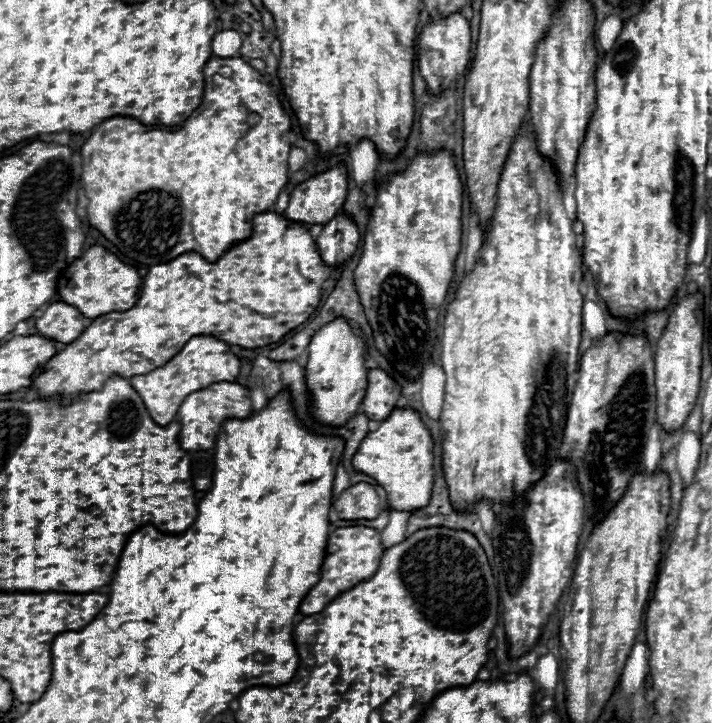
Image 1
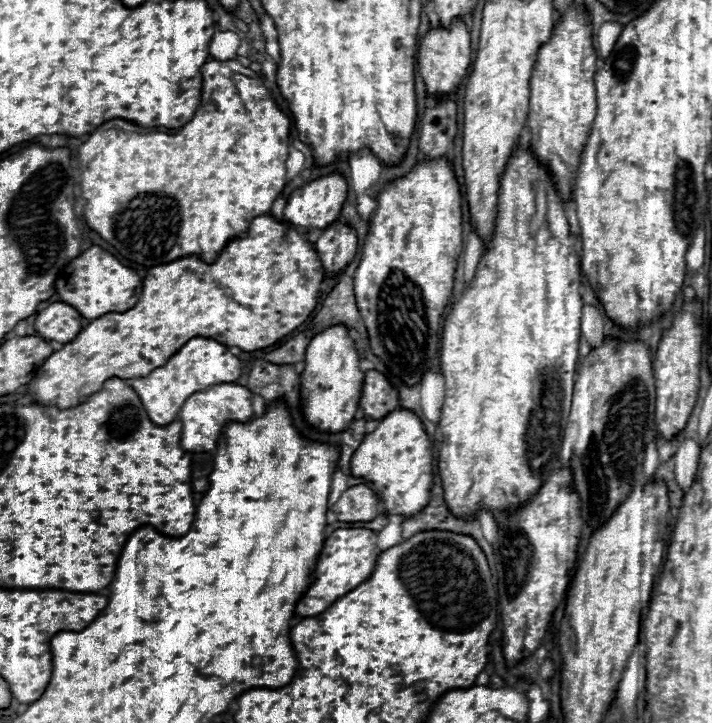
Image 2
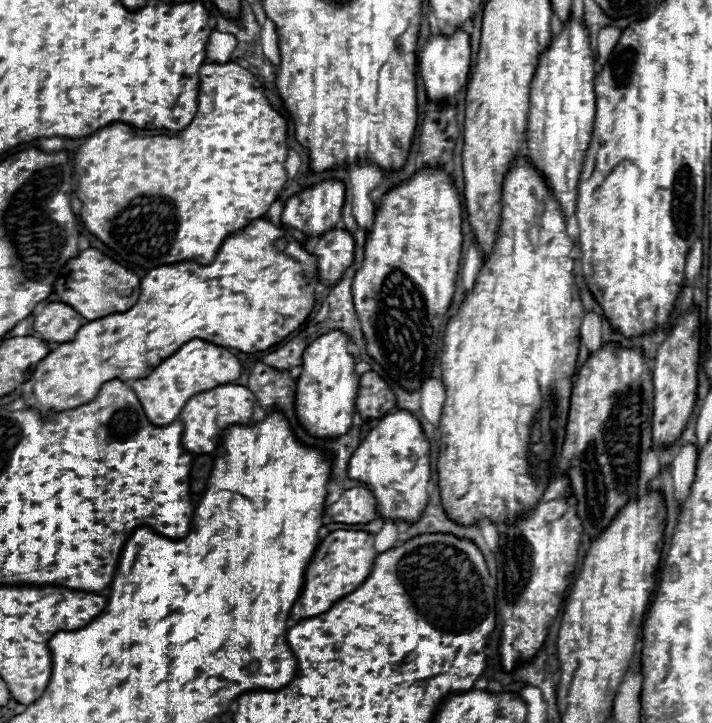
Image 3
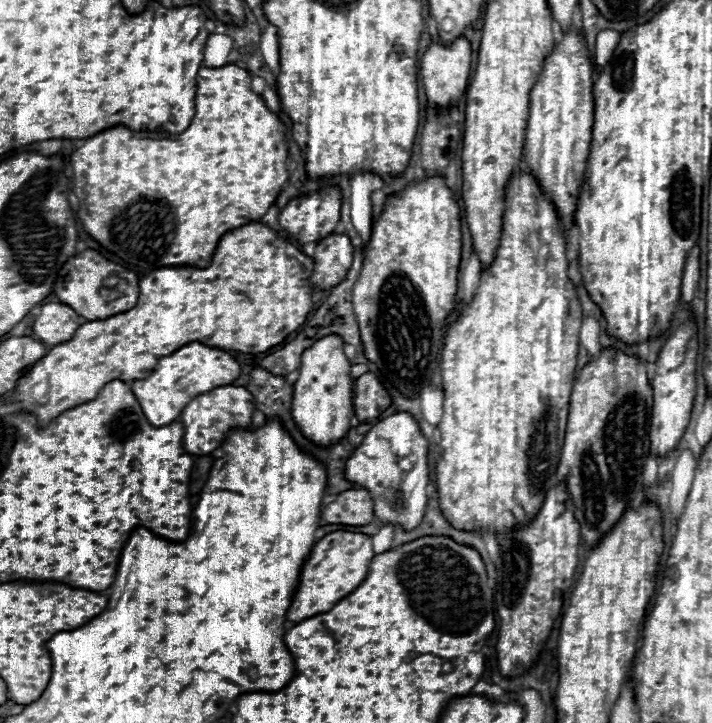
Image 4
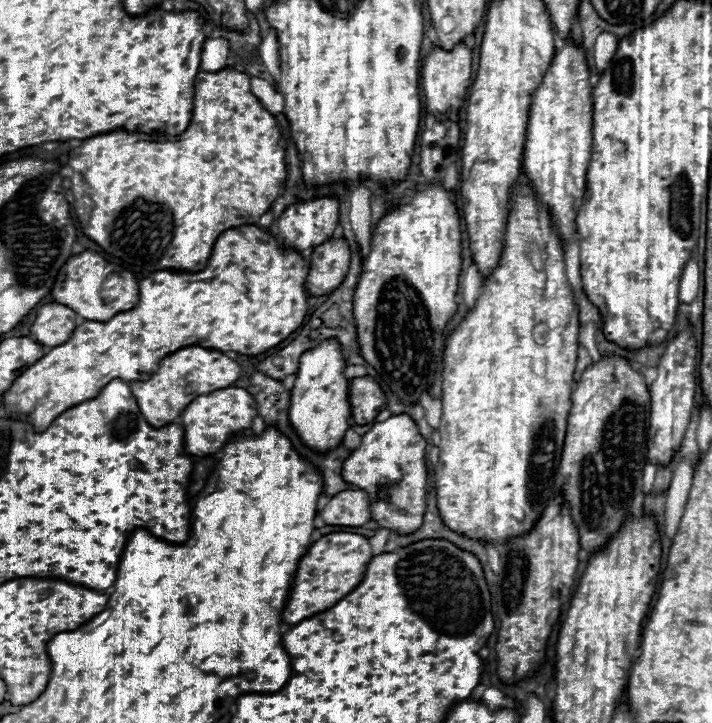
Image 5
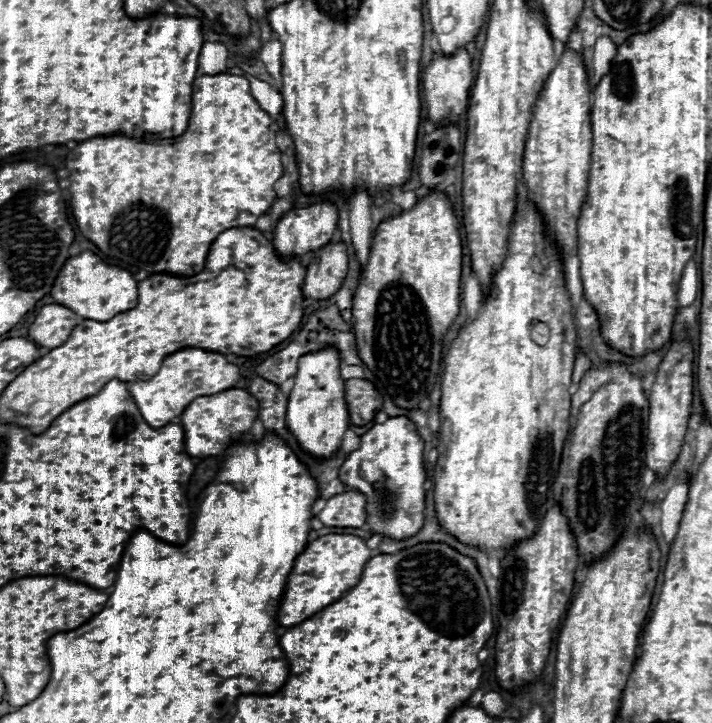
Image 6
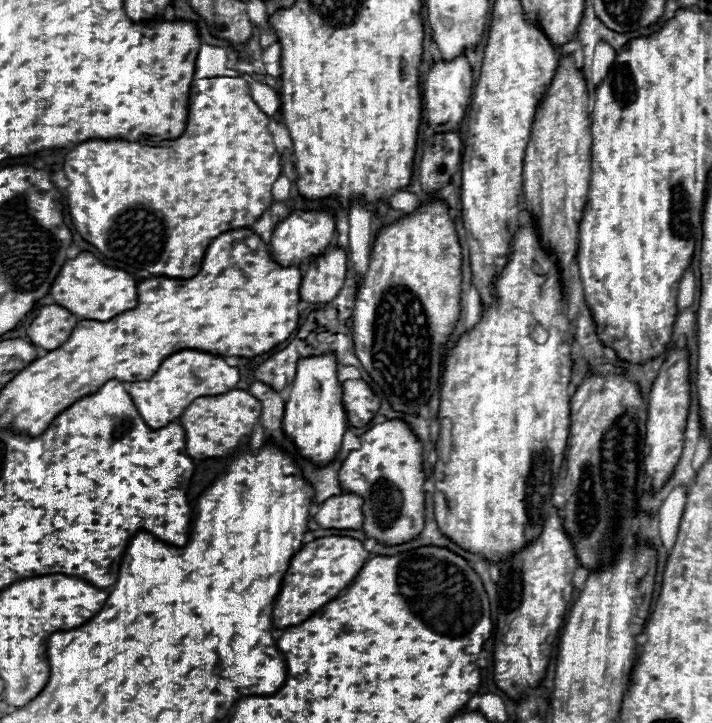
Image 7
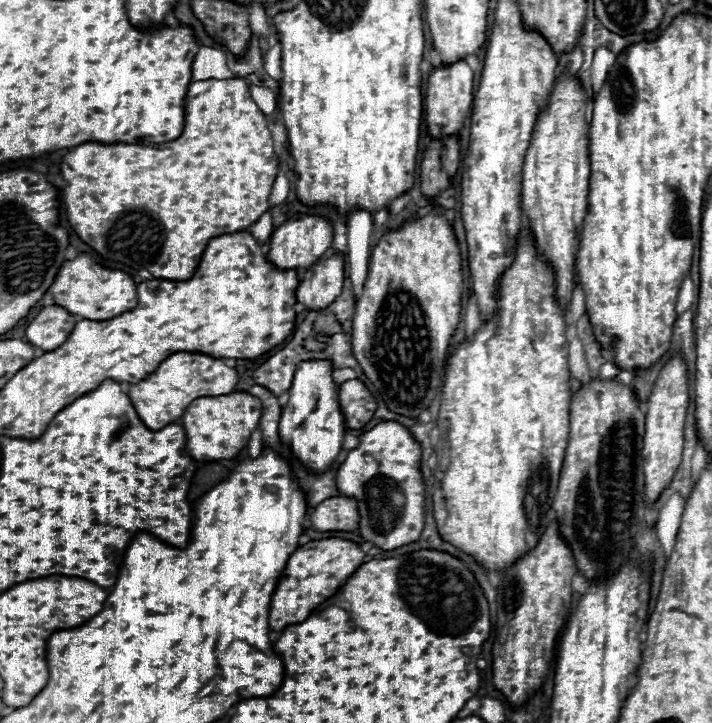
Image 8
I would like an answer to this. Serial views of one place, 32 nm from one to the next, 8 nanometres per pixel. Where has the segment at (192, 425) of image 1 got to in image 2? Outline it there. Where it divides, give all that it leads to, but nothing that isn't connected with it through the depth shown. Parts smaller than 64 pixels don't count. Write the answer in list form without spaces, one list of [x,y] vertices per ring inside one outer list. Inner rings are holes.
[[[222,382],[222,384],[210,386],[208,390],[194,392],[192,396],[186,398],[184,406],[178,412],[178,420],[182,422],[180,446],[188,452],[210,452],[216,448],[220,430],[226,422],[232,422],[232,420],[246,422],[250,418],[252,418],[252,392],[246,386]]]

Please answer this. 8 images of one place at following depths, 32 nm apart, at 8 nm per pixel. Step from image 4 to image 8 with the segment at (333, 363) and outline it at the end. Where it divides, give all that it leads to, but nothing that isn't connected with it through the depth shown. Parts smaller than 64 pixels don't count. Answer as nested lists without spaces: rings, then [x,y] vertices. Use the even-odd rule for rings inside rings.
[[[306,360],[298,364],[290,386],[288,404],[282,408],[280,418],[280,438],[284,444],[290,444],[296,460],[306,464],[314,472],[326,470],[342,450],[342,438],[346,432],[344,414],[338,400],[340,386],[332,378],[330,360]]]

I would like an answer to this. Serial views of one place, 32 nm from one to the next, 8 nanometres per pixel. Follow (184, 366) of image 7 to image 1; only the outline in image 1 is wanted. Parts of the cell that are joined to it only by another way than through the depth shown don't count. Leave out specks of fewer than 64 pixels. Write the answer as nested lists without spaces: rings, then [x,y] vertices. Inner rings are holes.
[[[194,336],[172,360],[148,374],[132,376],[130,384],[134,384],[134,390],[142,396],[152,420],[164,426],[176,418],[178,408],[188,394],[202,390],[214,382],[234,382],[238,374],[240,360],[236,354],[232,354],[230,344],[216,340],[214,336]]]

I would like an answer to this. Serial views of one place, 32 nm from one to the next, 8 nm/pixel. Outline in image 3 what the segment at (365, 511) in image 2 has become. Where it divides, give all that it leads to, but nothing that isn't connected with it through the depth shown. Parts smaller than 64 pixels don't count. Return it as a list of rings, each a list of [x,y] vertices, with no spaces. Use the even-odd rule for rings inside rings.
[[[356,486],[356,488],[344,490],[340,500],[326,508],[326,514],[330,514],[334,522],[366,524],[378,518],[376,498],[366,486]]]

